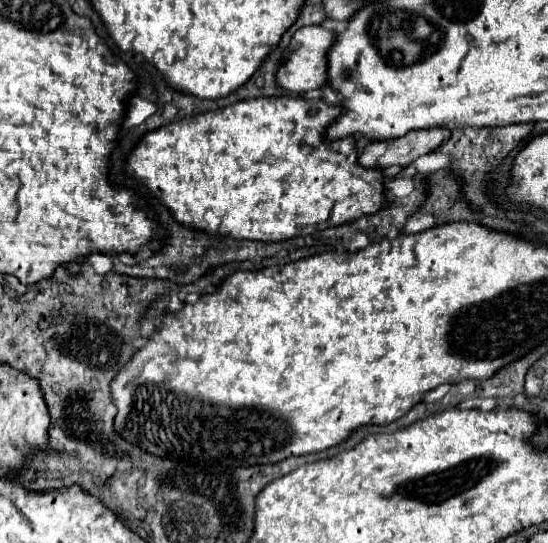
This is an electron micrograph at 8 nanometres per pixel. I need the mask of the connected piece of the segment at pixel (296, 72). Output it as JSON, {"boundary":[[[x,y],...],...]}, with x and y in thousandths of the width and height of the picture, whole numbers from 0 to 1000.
{"boundary":[[[564,46],[564,50],[549,50],[546,57],[535,61],[531,68],[531,79],[527,79],[527,90],[531,90],[531,101],[520,116],[509,120],[505,127],[505,138],[502,138],[502,149],[531,168],[531,171],[557,171],[557,168],[568,168],[568,164],[582,164],[593,157],[593,145],[597,145],[597,112],[593,112],[593,101],[600,94],[600,83],[608,79],[608,61],[582,50],[582,46]]]}

